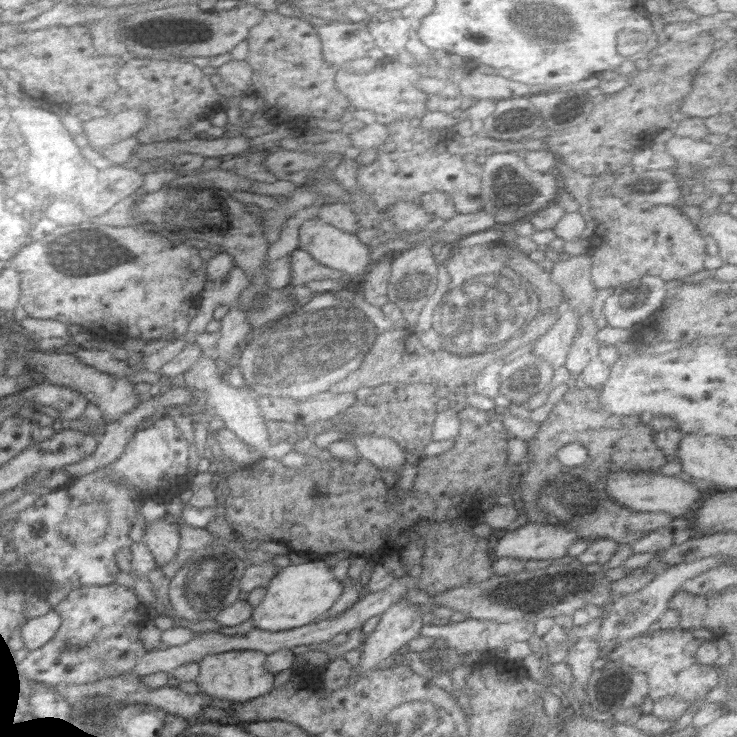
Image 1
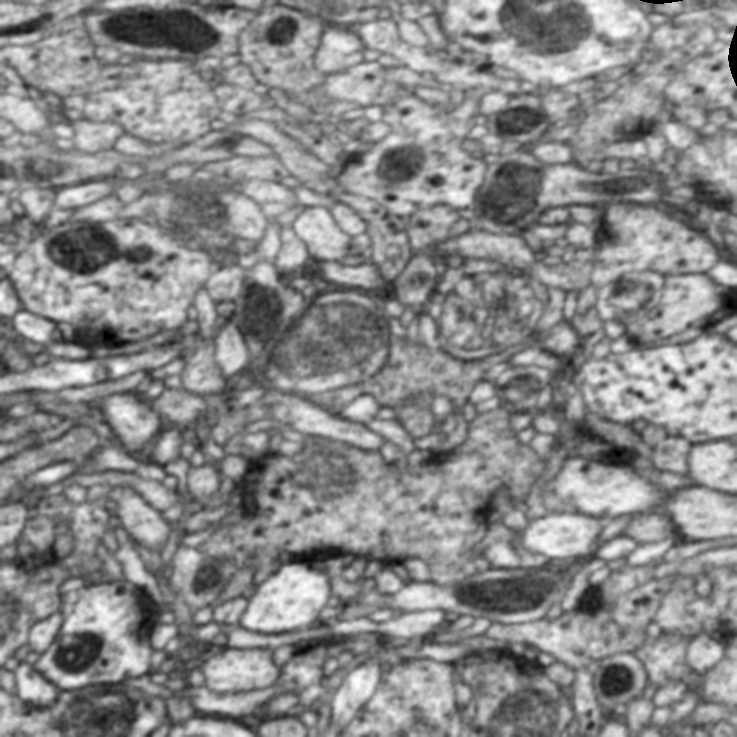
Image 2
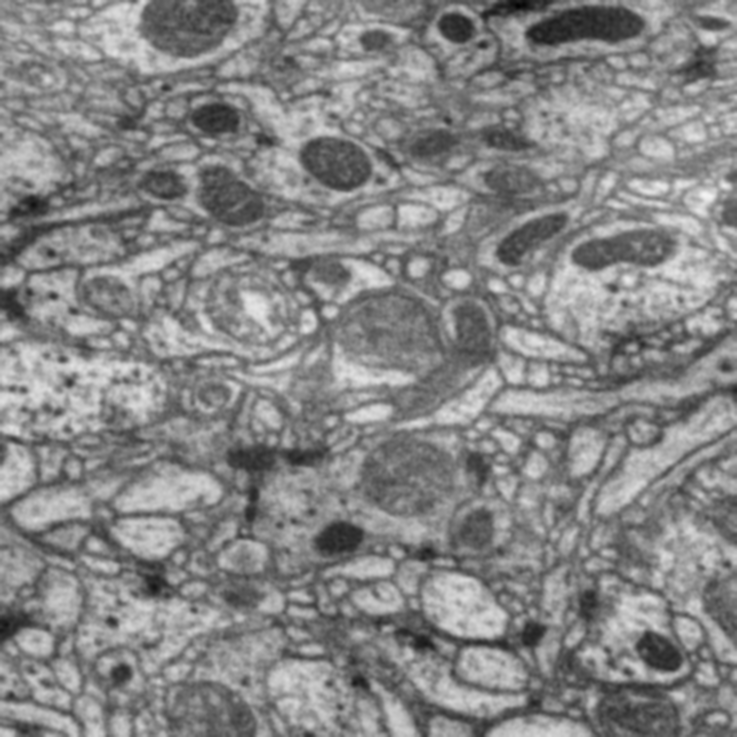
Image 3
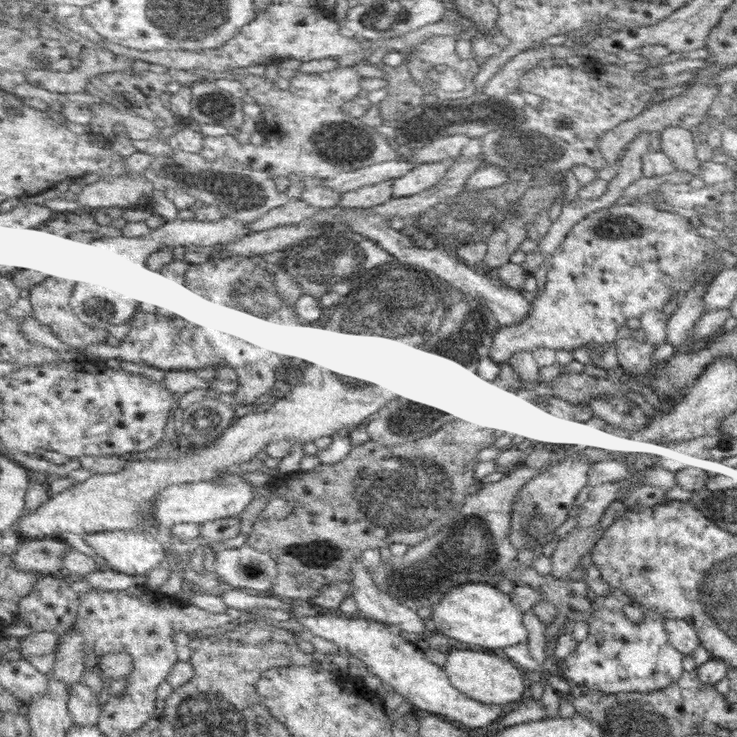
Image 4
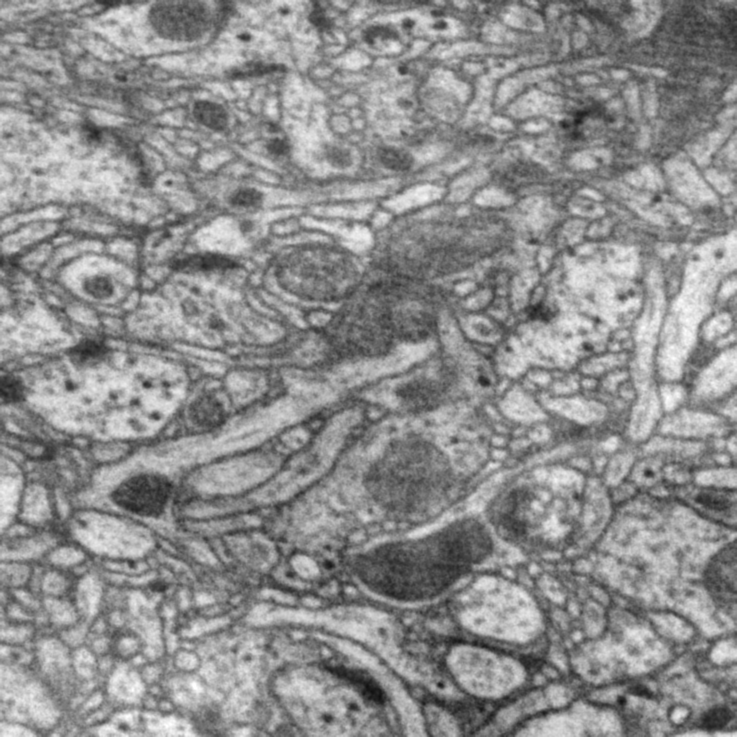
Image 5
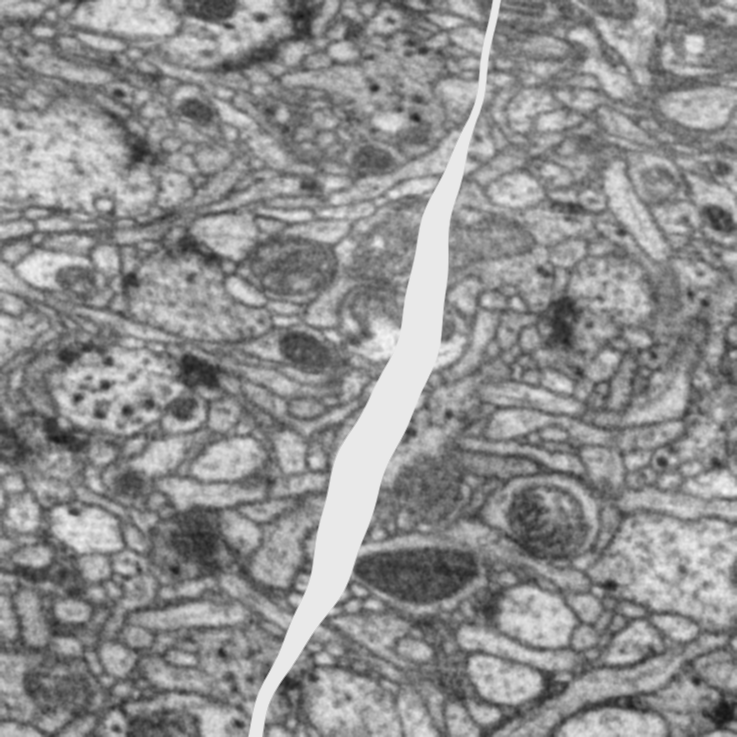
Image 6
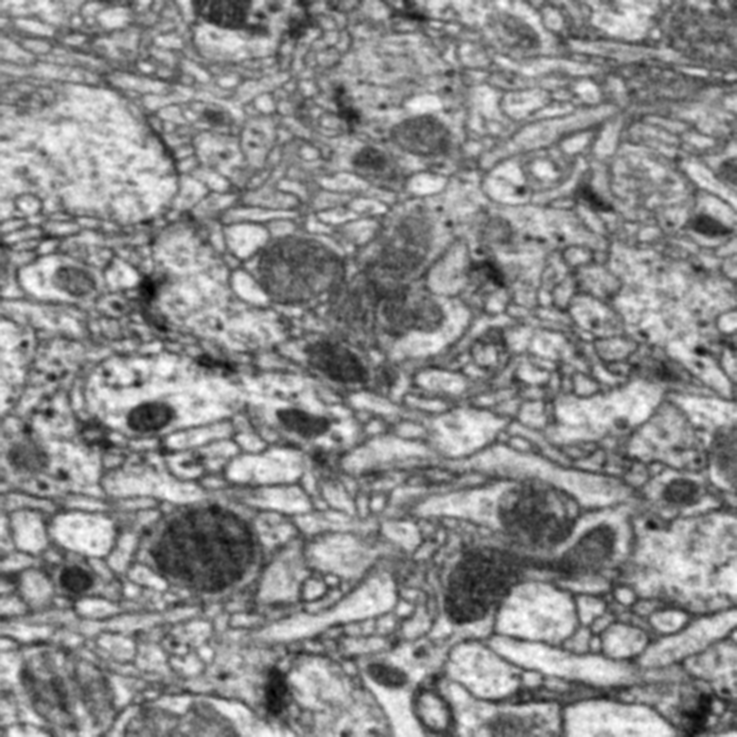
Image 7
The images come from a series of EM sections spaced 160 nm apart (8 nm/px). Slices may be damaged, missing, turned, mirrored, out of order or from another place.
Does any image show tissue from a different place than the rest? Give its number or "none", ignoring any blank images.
none

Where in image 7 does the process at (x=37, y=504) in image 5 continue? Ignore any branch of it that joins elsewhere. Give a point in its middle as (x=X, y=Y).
(x=31, y=528)

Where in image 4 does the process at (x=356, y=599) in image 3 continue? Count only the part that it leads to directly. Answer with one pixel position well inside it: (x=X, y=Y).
(x=377, y=606)

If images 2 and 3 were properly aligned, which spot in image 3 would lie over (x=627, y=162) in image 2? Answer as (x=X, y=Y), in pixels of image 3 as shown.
(x=109, y=162)

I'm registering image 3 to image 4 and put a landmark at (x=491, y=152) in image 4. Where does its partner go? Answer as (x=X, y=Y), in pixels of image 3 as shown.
(x=483, y=179)

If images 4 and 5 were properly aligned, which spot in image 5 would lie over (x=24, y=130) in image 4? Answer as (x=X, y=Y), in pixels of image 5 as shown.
(x=20, y=144)

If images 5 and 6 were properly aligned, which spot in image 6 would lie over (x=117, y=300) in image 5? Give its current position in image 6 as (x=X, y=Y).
(x=104, y=296)

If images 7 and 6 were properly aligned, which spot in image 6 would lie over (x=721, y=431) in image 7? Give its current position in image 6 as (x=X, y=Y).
(x=736, y=436)

